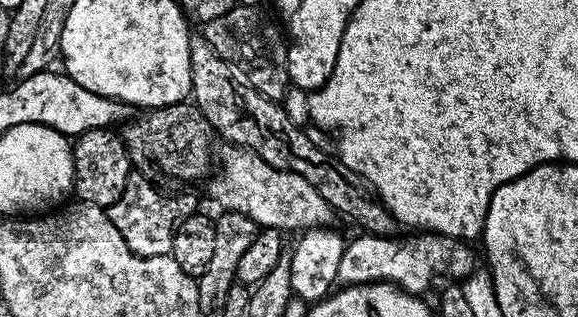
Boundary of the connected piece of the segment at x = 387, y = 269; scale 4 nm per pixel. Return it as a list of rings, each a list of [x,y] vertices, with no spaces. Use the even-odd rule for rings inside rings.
[[[368,233],[358,236],[358,239],[350,238],[346,242],[343,257],[339,257],[338,284],[356,285],[384,281],[400,287],[402,291],[420,296],[432,275],[449,275],[445,277],[453,281],[464,281],[475,270],[473,251],[469,248],[472,246],[460,239],[453,239],[450,235],[409,233],[406,239]]]

